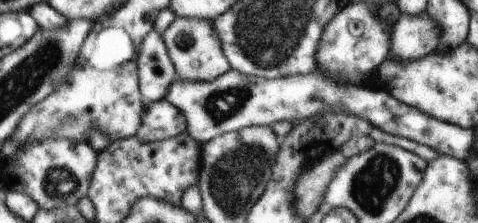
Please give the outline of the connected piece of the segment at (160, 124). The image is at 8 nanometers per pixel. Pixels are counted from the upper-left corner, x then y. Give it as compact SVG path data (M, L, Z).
M166 98L149 103L138 132L135 134L144 143L153 143L174 138L186 132L187 117Z

